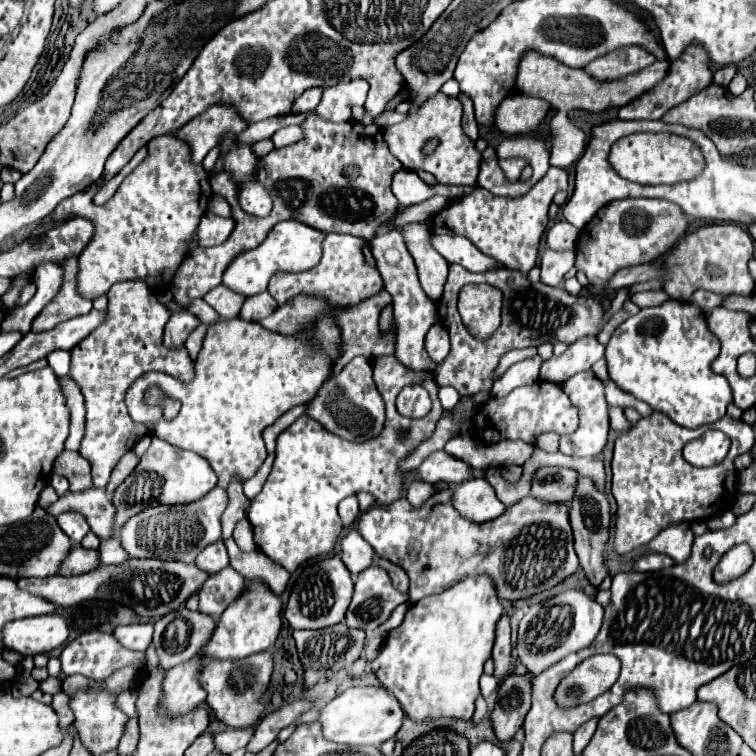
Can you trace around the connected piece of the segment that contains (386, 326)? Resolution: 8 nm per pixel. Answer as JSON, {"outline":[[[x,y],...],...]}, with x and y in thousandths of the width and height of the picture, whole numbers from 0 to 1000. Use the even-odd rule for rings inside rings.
{"outline":[[[513,402],[503,413],[503,439],[505,442],[516,442],[519,439],[519,429],[521,429],[521,423],[519,423],[519,402]]]}

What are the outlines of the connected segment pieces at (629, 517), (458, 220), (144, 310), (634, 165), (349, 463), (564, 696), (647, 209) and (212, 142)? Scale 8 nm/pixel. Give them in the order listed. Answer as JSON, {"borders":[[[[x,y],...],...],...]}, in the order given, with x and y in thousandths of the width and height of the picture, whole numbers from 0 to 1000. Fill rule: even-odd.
{"borders":[[[[862,545],[847,553],[831,571],[823,571],[812,587],[810,606],[810,653],[815,659],[815,704],[810,728],[815,733],[828,733],[844,722],[857,720],[873,701],[894,696],[899,690],[934,688],[947,677],[958,677],[971,667],[975,623],[971,606],[992,598],[997,587],[997,569],[984,556],[971,556],[958,550],[947,561],[934,561],[934,566],[902,566],[892,561],[876,545]],[[934,569],[955,569],[968,590],[963,603],[950,614],[937,619],[913,616],[902,606],[902,593],[907,585],[926,579]]],[[[728,222],[717,238],[712,238],[698,257],[688,262],[661,262],[646,251],[627,251],[619,259],[611,259],[598,267],[595,280],[585,280],[574,288],[577,304],[582,294],[593,299],[601,310],[616,312],[624,323],[643,339],[653,341],[659,349],[672,352],[685,360],[698,360],[712,341],[714,315],[725,299],[725,272],[738,251],[751,249],[751,230],[741,222]]],[[[188,370],[151,376],[143,384],[143,397],[146,421],[93,466],[93,500],[106,511],[114,526],[114,574],[106,587],[106,601],[124,616],[127,646],[140,646],[151,616],[172,595],[175,579],[180,587],[183,579],[198,571],[193,561],[177,558],[167,542],[164,524],[172,505],[196,489],[220,492],[241,505],[257,497],[257,479],[243,458],[217,460],[217,431],[228,413],[212,405],[196,376]]],[[[847,175],[820,183],[817,188],[812,188],[804,212],[823,235],[844,243],[892,243],[923,233],[931,222],[931,209],[913,185],[876,175],[873,177]]],[[[503,471],[495,476],[495,505],[500,511],[500,519],[505,521],[513,534],[519,534],[519,558],[511,558],[505,574],[500,579],[492,579],[487,585],[463,585],[434,571],[423,558],[401,549],[394,553],[384,566],[378,566],[368,577],[368,590],[365,590],[365,608],[360,616],[360,624],[347,646],[347,651],[331,661],[328,672],[328,688],[336,698],[336,717],[344,730],[349,730],[354,738],[365,741],[373,746],[381,757],[389,757],[399,743],[418,738],[418,735],[431,735],[442,728],[442,720],[450,709],[450,683],[447,683],[447,664],[458,656],[474,653],[476,648],[489,651],[500,667],[516,667],[532,656],[532,640],[534,640],[534,627],[526,622],[526,611],[542,601],[558,582],[569,579],[577,558],[585,550],[585,537],[579,532],[579,508],[574,505],[574,497],[566,492],[542,492],[537,489],[524,474],[516,471]],[[540,508],[558,508],[569,524],[571,524],[571,556],[542,556],[537,550],[529,550],[524,542],[524,524],[526,519],[540,511]],[[389,577],[402,577],[402,585],[397,585]]],[[[788,865],[775,870],[751,894],[743,897],[733,915],[733,926],[741,937],[759,937],[780,929],[802,915],[820,892],[820,873],[810,865]]],[[[812,265],[794,275],[794,280],[788,280],[788,286],[767,307],[762,323],[762,354],[778,365],[783,378],[796,378],[820,354],[870,344],[907,307],[910,294],[913,291],[894,270],[881,265]]],[[[280,138],[272,148],[243,164],[230,180],[249,190],[254,217],[267,217],[270,206],[286,196],[296,175],[323,175],[331,167],[310,140]]]]}

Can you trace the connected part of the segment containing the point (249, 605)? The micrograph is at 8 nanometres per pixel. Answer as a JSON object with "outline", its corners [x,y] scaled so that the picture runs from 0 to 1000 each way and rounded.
{"outline":[[[344,767],[328,770],[328,780],[315,791],[315,796],[304,799],[286,823],[286,831],[275,847],[275,852],[265,860],[265,870],[286,870],[286,873],[317,873],[331,865],[349,862],[362,854],[365,841],[373,831],[370,820],[373,796],[362,788]]]}

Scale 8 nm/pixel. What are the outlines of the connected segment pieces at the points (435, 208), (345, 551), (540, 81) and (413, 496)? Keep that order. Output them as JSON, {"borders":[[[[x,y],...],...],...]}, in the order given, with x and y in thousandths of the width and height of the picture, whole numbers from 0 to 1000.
{"borders":[[[[574,259],[574,262],[569,262],[569,265],[558,267],[558,270],[548,270],[548,272],[529,275],[529,283],[524,286],[521,299],[524,299],[524,302],[534,302],[537,296],[571,288],[571,286],[577,286],[579,280],[585,280],[590,270],[593,270],[593,265],[590,265],[587,259]]],[[[463,698],[458,704],[458,709],[450,714],[450,725],[452,725],[450,738],[458,746],[458,751],[466,757],[466,762],[476,759],[495,741],[495,730],[489,720],[476,709],[471,698]]],[[[708,67],[696,69],[685,85],[685,98],[683,98],[683,119],[696,124],[696,127],[709,127],[730,138],[738,148],[749,151],[757,143],[772,143],[780,148],[796,148],[802,143],[817,143],[825,140],[852,122],[860,122],[862,114],[873,111],[878,101],[884,98],[884,82],[881,79],[868,79],[862,87],[847,93],[844,98],[833,98],[823,106],[810,106],[810,108],[786,108],[775,95],[751,90],[749,85],[733,79],[733,77],[717,74]]],[[[542,638],[540,640],[540,648],[537,648],[537,659],[540,664],[548,669],[548,667],[558,667],[561,661],[566,661],[571,653],[574,653],[574,643],[566,640],[566,638]]]]}

